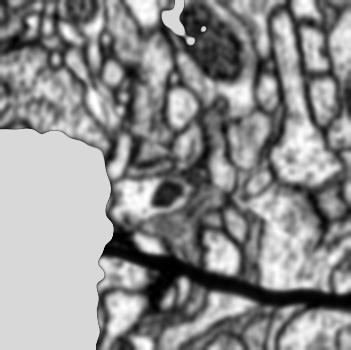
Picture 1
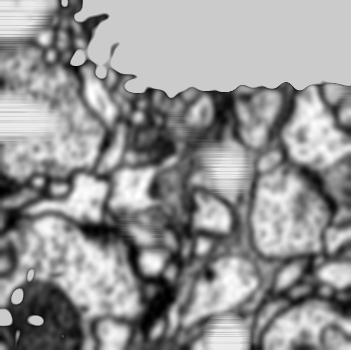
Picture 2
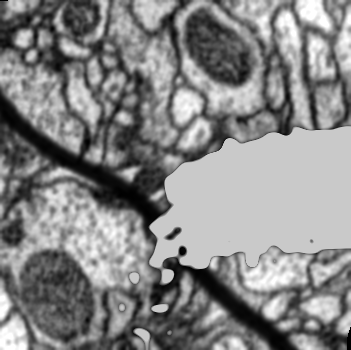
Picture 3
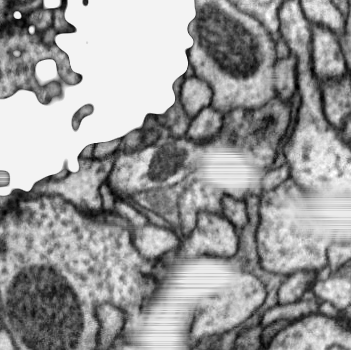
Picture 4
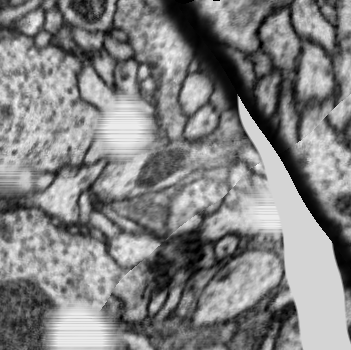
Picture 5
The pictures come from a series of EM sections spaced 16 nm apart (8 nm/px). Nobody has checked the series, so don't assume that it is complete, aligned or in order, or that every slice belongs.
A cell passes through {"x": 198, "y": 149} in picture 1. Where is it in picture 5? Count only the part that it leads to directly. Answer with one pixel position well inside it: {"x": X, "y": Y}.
{"x": 205, "y": 121}

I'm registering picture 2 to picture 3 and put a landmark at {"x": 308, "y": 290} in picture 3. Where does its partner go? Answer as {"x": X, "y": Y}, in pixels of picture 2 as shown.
{"x": 321, "y": 256}

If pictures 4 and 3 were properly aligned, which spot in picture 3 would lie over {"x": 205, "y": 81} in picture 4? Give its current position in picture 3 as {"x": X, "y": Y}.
{"x": 197, "y": 89}

